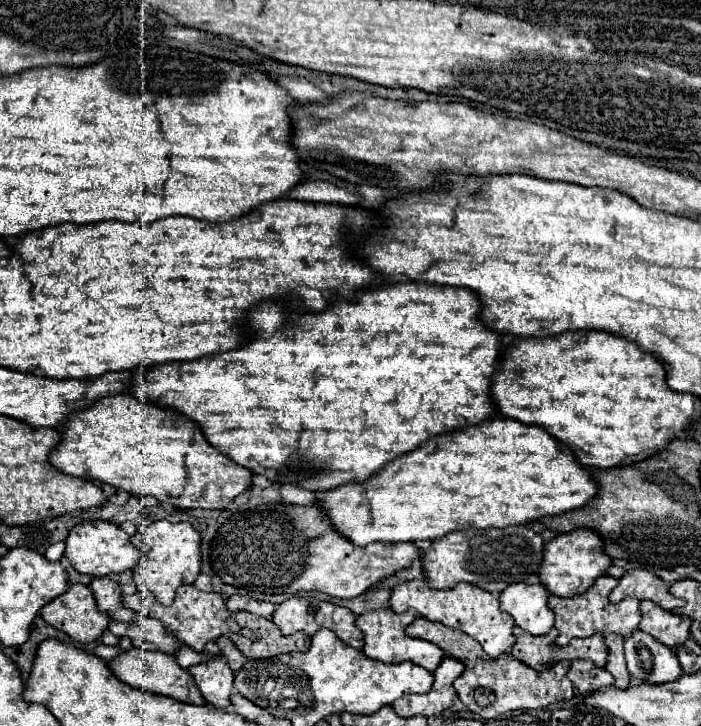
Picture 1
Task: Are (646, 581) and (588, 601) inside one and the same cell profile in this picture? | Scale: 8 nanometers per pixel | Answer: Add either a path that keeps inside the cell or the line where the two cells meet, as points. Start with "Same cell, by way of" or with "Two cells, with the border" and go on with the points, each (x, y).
Two cells, with the border (618, 580), (619, 585), (609, 596), (609, 600), (613, 604), (618, 604), (626, 597), (635, 597), (641, 601)

